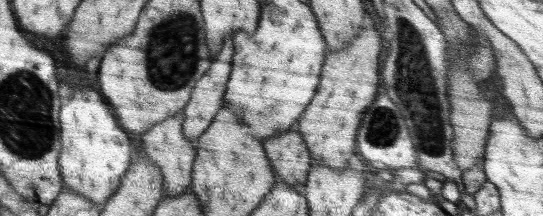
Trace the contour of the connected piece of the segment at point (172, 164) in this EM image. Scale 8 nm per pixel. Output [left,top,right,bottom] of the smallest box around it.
[142,110,196,198]

